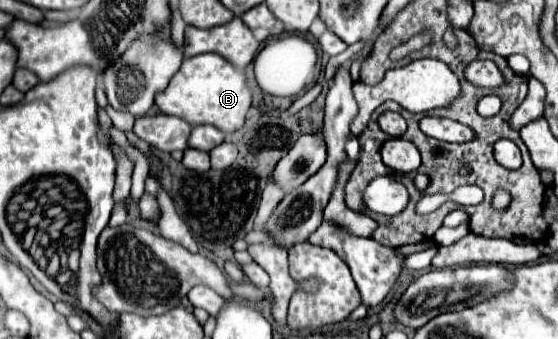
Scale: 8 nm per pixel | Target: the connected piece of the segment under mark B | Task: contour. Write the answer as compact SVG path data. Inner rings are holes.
M203 53L183 59L181 69L173 75L167 89L157 93L155 105L165 115L177 115L189 125L215 125L223 133L233 133L243 127L245 115L251 107L251 89L245 73L233 67L217 53Z

